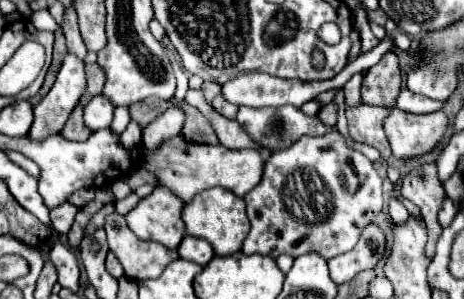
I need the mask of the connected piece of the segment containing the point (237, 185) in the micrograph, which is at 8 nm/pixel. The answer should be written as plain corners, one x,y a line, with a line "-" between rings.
178,135
172,141
166,141
160,151
146,155
142,165
158,175
160,185
172,189
172,193
176,193
182,201
188,203
194,195
210,187
224,187
238,197
244,197
260,183
264,173
264,161
266,157
256,149
232,151
222,145
192,145

